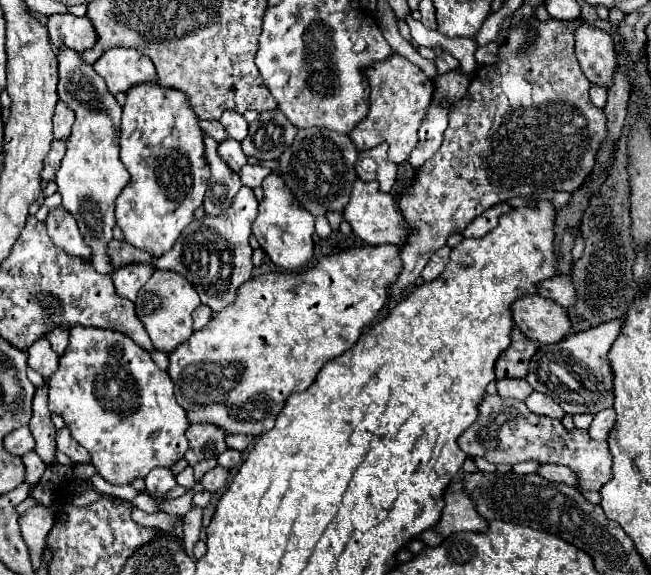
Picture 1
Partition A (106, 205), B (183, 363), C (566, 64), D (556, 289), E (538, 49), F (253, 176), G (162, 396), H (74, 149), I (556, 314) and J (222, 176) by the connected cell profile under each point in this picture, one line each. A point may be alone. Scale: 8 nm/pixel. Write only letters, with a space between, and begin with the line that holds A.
A H
B
C E
D
F
G
I
J

